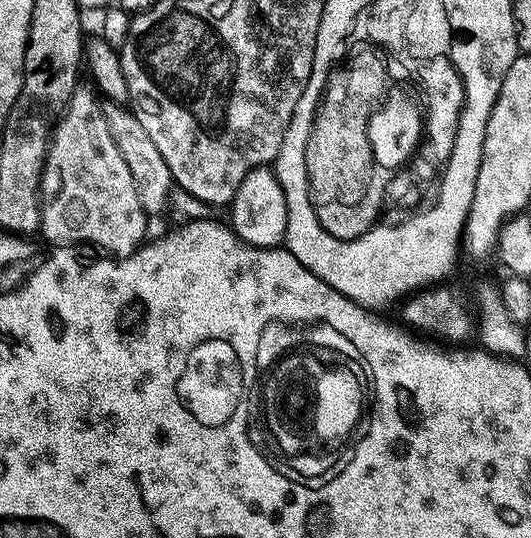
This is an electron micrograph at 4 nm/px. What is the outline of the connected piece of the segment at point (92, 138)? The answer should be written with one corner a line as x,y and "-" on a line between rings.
83,84
76,89
51,135
43,169
42,229
47,230
47,238
55,248
87,245
108,250
111,256
134,254
144,245
149,216
143,211
141,196
137,196
133,172
129,172
117,140
113,140
108,115
107,118
103,115
104,103
87,86

